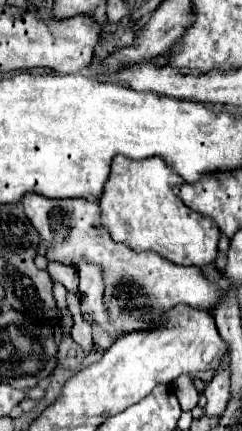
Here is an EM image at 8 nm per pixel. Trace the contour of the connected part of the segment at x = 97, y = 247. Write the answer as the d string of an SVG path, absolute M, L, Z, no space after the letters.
M25 194L21 198L27 218L39 232L43 242L53 244L47 250L47 260L61 264L77 264L81 258L95 262L103 268L105 276L105 304L111 314L111 322L127 330L141 330L157 324L159 316L177 304L187 304L193 308L211 310L221 298L219 286L211 284L199 268L177 266L169 260L161 258L155 252L135 252L125 244L117 244L111 240L109 230L101 226L101 210L97 200L81 200L81 198L43 198L41 194Z

